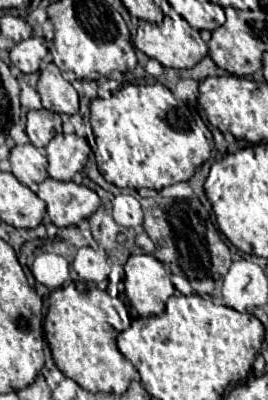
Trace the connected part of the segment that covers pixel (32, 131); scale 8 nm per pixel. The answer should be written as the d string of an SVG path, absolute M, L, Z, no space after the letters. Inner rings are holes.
M45 108L27 112L27 134L35 148L45 148L57 132L61 132L61 120L55 112Z

